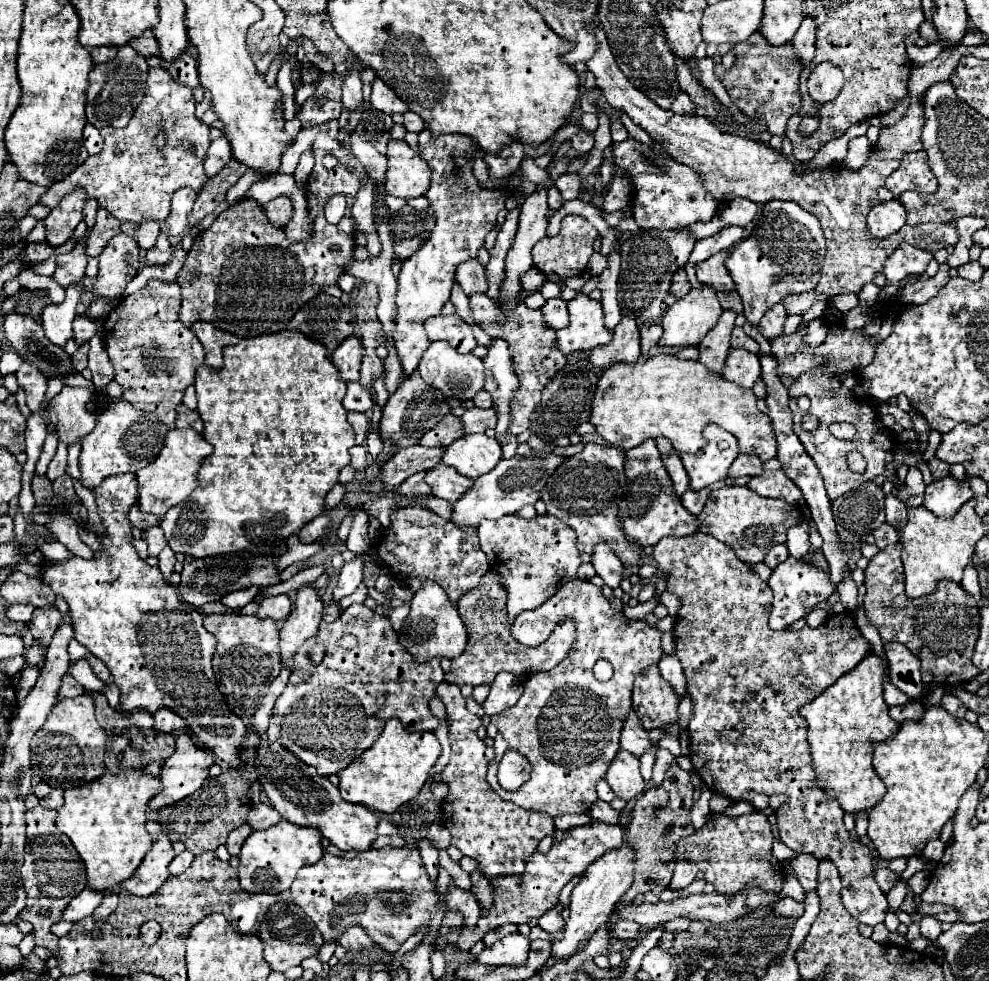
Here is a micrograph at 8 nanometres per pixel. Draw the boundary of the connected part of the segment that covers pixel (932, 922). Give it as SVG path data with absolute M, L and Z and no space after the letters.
M923 917L921 921L921 935L929 941L935 941L941 935L941 923L935 917Z

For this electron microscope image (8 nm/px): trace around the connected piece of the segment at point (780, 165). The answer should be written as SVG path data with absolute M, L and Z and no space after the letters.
M605 33L603 37L597 37L597 51L585 65L595 75L597 87L603 91L611 107L627 113L633 119L633 123L643 127L657 143L661 143L675 161L695 169L705 189L717 201L731 201L735 197L747 197L755 203L765 203L771 199L795 201L819 219L826 239L821 279L813 291L789 295L783 299L783 305L789 315L805 313L815 301L827 301L833 295L858 294L865 283L871 283L877 273L883 273L887 257L903 241L931 253L935 253L941 247L955 245L957 229L953 225L905 225L895 237L887 237L887 241L875 241L867 233L865 219L871 207L879 203L877 189L885 185L885 179L899 167L899 161L907 151L921 149L923 109L917 99L911 101L911 107L899 119L899 123L881 129L881 137L873 147L863 169L849 171L843 165L835 165L835 169L813 169L805 173L795 173L789 159L767 145L761 145L747 137L721 133L707 117L675 115L673 111L659 109L651 99L647 99L647 95L641 89L631 85L631 81L619 69Z

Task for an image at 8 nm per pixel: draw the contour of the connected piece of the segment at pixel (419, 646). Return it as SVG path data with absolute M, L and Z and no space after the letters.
M427 581L421 585L421 589L415 593L411 601L411 613L407 615L399 631L399 641L405 649L409 649L409 653L417 661L429 661L433 657L455 659L465 651L467 627L457 611L457 605L449 601L447 593L433 581Z

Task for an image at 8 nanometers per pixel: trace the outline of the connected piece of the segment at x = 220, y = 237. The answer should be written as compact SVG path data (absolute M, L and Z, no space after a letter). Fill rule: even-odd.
M335 151L337 157L337 167L335 169L325 169L321 159L317 157L315 167L309 175L309 179L303 185L305 197L307 197L307 211L309 215L319 215L319 221L313 223L313 233L309 239L295 243L289 241L285 235L285 227L275 227L267 219L263 205L255 199L241 199L229 209L225 209L209 229L201 231L187 253L185 265L177 275L177 283L181 287L183 303L179 311L179 319L191 327L195 321L209 321L215 327L229 331L241 339L245 337L255 337L263 333L277 333L287 327L291 317L301 309L309 299L313 299L317 293L321 293L323 285L337 285L337 279L347 271L347 265L355 261L355 219L351 215L351 205L357 195L357 191L363 187L363 177L365 177L365 167L359 163L357 157L353 157L347 151ZM335 193L345 193L347 197L347 211L341 219L339 225L331 225L325 221L323 207L325 203L335 195Z

